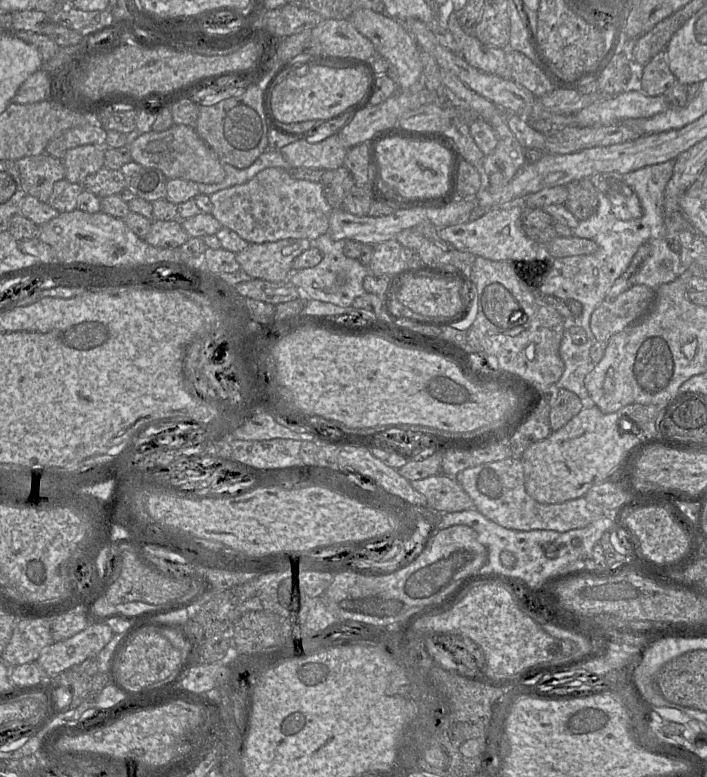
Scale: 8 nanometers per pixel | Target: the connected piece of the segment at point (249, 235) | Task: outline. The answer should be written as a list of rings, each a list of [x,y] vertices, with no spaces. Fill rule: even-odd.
[[[266,168],[248,182],[217,191],[209,198],[212,216],[222,227],[233,230],[249,244],[288,238],[314,241],[328,233],[333,212],[320,182],[295,179],[281,168]]]

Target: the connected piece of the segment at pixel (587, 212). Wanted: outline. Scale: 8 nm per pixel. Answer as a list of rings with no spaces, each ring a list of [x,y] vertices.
[[[582,178],[566,185],[568,195],[564,206],[579,221],[589,218],[598,206],[598,190],[589,178]]]

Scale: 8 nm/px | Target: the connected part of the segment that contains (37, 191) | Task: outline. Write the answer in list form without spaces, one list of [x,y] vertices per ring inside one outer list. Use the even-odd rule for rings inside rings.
[[[43,152],[15,160],[22,187],[27,195],[47,202],[55,182],[65,178],[61,159]]]

